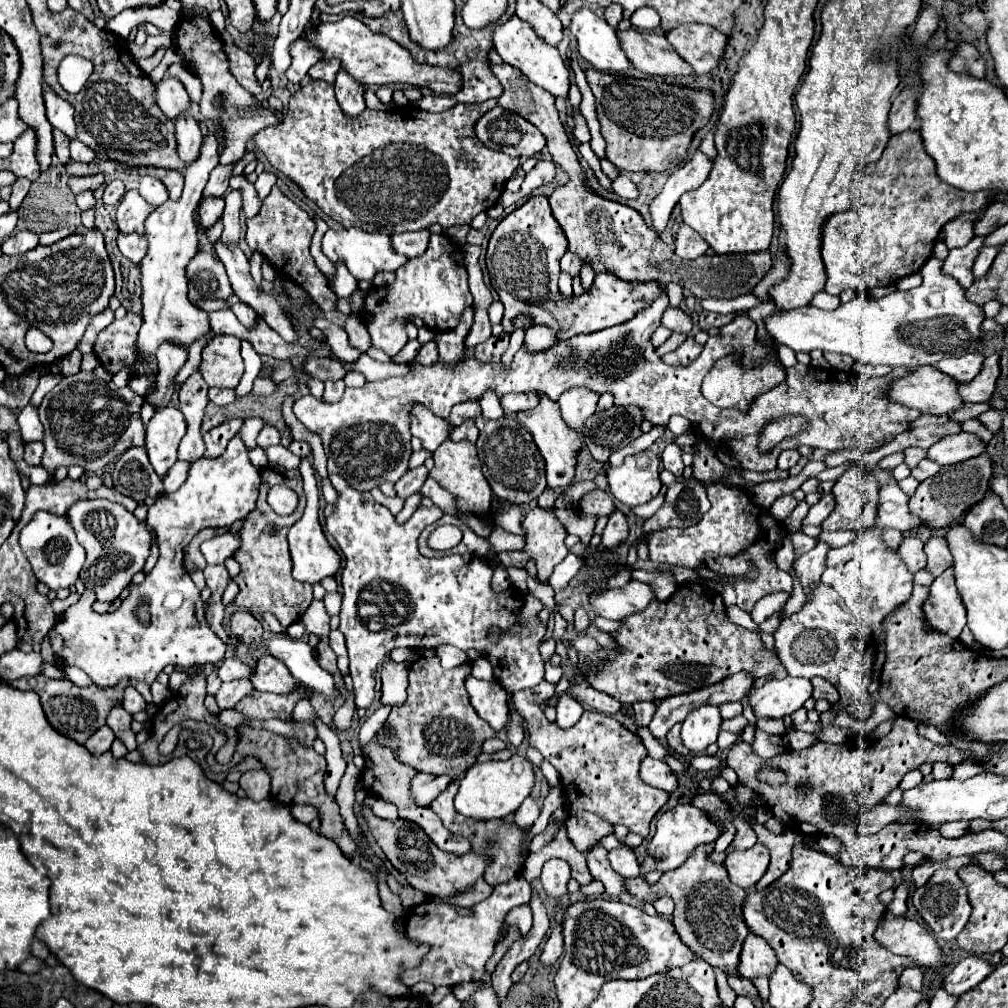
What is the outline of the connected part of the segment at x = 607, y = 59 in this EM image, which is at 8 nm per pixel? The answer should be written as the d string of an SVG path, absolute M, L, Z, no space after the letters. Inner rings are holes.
M577 8L571 16L569 30L579 42L579 54L597 70L615 74L631 68L631 62L619 48L617 30L599 18L591 8Z

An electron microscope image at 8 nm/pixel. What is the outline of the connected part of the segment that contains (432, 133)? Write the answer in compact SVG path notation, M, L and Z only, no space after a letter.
M309 82L305 86L301 86L293 96L291 96L287 108L285 118L269 128L263 128L255 134L255 146L267 156L269 164L283 172L293 184L297 184L303 194L313 200L329 218L333 218L335 222L339 222L345 228L357 226L361 230L367 232L381 232L381 234L395 234L395 232L407 232L407 230L421 230L427 228L431 224L441 224L443 228L449 226L457 226L457 224L467 224L473 216L477 216L481 210L489 210L491 206L495 206L495 202L499 200L499 196L503 194L505 188L505 180L509 180L513 176L513 172L519 168L519 158L511 158L507 154L495 152L491 148L487 148L485 144L481 144L481 140L475 136L475 124L477 120L487 112L495 108L495 100L487 100L483 104L455 104L453 108L441 112L441 114L431 114L431 112L423 112L419 108L403 108L403 110L391 110L391 112L379 112L379 110L369 110L365 108L357 118L351 118L347 114L341 112L335 94L333 94L333 84L327 82Z

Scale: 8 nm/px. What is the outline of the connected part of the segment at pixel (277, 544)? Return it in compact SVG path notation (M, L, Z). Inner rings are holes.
M265 468L261 472L261 490L259 490L257 508L247 516L247 520L239 532L241 548L235 554L235 560L241 564L241 574L237 578L233 578L241 588L235 598L235 604L245 612L253 612L253 616L259 616L261 612L271 612L273 616L277 616L277 620L281 622L283 628L297 622L313 600L311 584L295 582L295 578L291 576L291 556L287 552L287 528L291 528L291 524L295 524L295 520L299 520L299 516L303 514L303 508L305 508L303 478L293 478L293 480L289 478L289 488L293 488L299 494L299 506L293 514L279 516L267 504L269 488L273 484L285 484L285 482L287 482L287 478L271 468Z

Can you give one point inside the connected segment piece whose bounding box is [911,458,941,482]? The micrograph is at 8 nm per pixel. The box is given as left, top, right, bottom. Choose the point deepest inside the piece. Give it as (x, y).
(925, 468)

